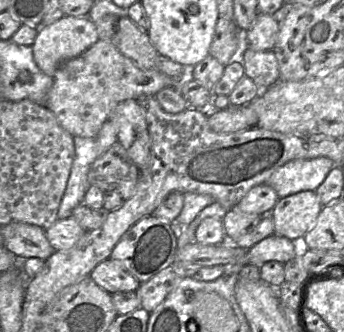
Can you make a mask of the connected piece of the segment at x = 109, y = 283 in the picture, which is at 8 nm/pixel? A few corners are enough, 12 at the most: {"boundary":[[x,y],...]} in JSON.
{"boundary":[[111,258],[89,276],[109,294],[137,291],[135,276]]}

